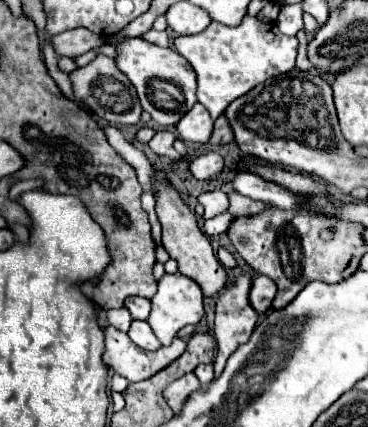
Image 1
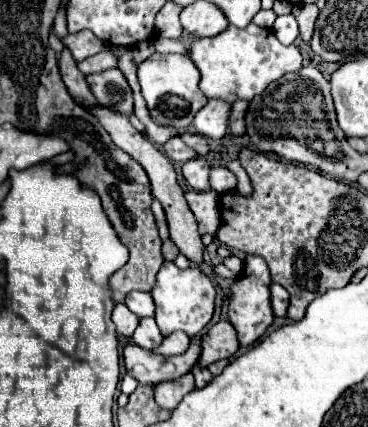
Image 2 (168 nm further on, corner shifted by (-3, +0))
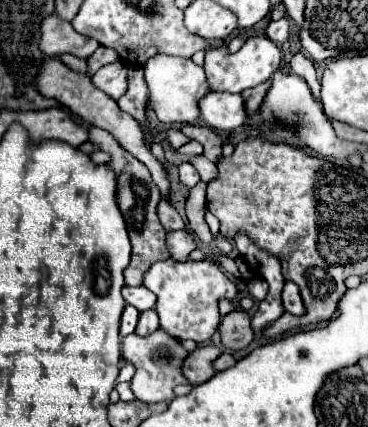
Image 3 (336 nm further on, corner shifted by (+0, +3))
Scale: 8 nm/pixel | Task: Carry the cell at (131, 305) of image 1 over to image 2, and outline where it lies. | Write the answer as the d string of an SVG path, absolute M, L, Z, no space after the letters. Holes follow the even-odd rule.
M129 292L129 296L125 298L125 304L139 318L153 316L153 312L155 312L155 304L153 304L153 298L149 292Z

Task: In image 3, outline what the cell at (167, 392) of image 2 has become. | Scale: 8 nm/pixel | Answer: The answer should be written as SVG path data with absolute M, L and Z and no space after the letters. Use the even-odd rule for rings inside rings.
M162 329L152 333L150 337L138 337L138 335L128 335L122 345L122 355L126 361L134 363L136 373L130 381L130 387L136 395L136 399L144 403L162 403L162 401L172 401L174 399L174 387L176 385L186 385L186 377L180 371L182 361L186 359L188 351L180 345L178 339L170 337Z

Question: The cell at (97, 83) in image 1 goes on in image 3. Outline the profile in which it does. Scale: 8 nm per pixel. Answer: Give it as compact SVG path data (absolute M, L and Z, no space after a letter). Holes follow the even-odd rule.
M116 61L110 65L100 67L94 75L92 75L92 83L104 91L106 95L110 95L112 99L120 99L126 93L126 63Z

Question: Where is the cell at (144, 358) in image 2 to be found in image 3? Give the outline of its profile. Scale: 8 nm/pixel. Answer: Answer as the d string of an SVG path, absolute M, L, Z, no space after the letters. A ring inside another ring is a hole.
M202 345L198 349L194 349L182 363L182 373L184 377L198 385L198 383L204 383L208 381L216 371L210 367L210 361L214 361L214 357L218 357L222 351L214 345Z

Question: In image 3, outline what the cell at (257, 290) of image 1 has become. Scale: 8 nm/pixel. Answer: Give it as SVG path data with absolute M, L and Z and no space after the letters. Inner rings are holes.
M286 281L284 289L282 289L282 305L284 305L284 311L288 311L292 315L302 315L304 313L302 299L298 297L298 289L290 281Z

